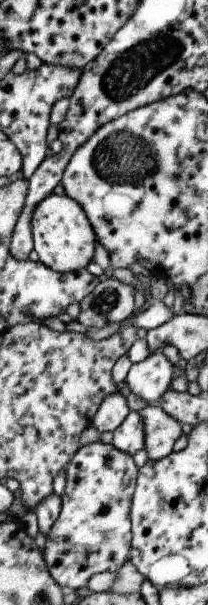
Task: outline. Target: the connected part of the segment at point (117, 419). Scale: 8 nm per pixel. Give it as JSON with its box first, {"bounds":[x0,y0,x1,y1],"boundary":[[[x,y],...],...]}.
{"bounds":[92,392,129,432],"boundary":[[[121,392],[111,393],[103,402],[101,402],[95,416],[93,417],[92,425],[99,432],[107,432],[117,430],[121,426],[121,422],[129,416],[129,406],[127,399],[121,395]]]}

